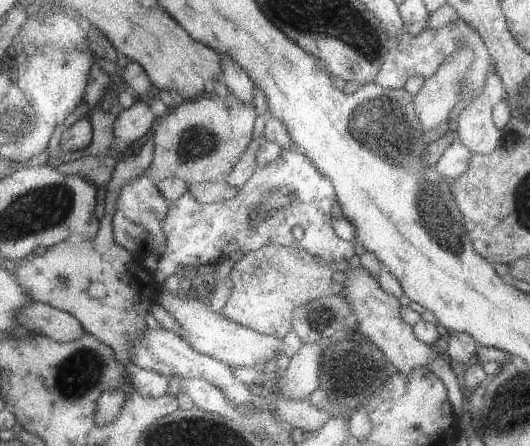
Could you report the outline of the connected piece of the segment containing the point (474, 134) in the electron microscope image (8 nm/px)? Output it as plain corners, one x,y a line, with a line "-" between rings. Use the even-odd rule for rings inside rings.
489,71
485,89
457,115
457,143
470,153
489,153
504,137
502,130
493,126
492,108
497,101
504,100
505,92
496,72

